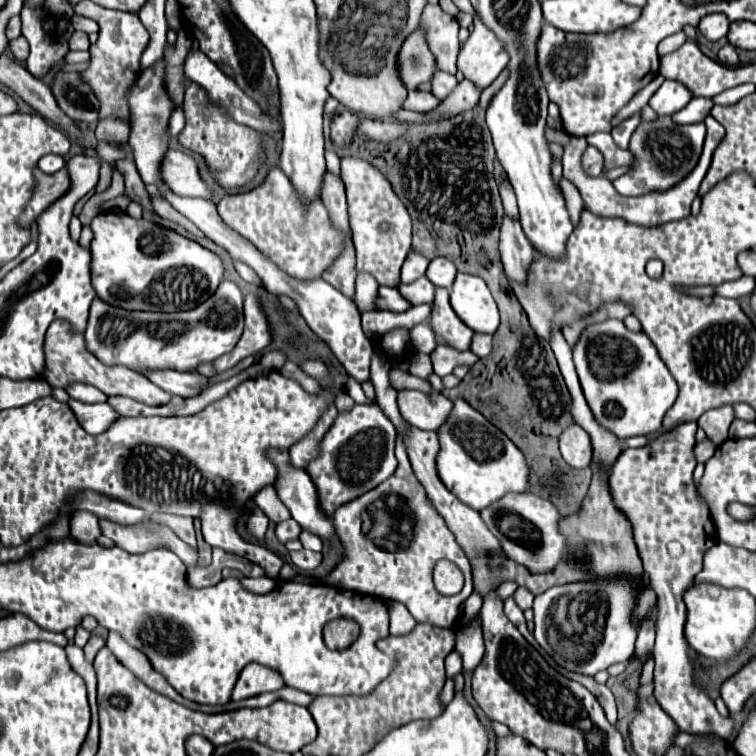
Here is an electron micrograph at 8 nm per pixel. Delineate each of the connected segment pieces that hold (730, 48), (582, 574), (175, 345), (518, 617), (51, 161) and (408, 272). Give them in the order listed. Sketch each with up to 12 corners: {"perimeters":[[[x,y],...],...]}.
{"perimeters":[[[732,43],[718,51],[720,63],[738,65],[738,53]],[[592,463],[578,515],[564,517],[566,563],[512,579],[538,595],[554,585],[642,571],[630,521],[610,495],[610,469]],[[232,281],[192,311],[94,299],[86,347],[106,365],[194,371],[238,343]],[[514,597],[504,601],[506,617],[518,627],[518,631],[532,641],[526,629],[522,609]],[[46,155],[38,161],[42,173],[56,173],[64,167],[58,155]],[[410,249],[402,265],[402,283],[426,273],[430,259]]]}

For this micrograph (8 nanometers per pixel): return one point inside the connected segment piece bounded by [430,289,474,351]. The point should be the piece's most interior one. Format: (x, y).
(444, 323)

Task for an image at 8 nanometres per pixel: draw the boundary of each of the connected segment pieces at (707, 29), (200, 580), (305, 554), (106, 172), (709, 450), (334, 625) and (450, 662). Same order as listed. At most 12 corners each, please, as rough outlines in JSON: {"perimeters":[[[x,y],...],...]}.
{"perimeters":[[[722,13],[700,19],[698,29],[708,41],[726,37],[730,21]],[[188,569],[188,583],[196,589],[222,581],[220,569]],[[292,551],[290,559],[302,571],[314,571],[322,555],[314,551]],[[104,163],[94,193],[104,193],[112,183],[112,167]],[[708,438],[697,443],[694,454],[697,462],[705,463],[717,446]],[[350,619],[330,621],[324,641],[330,649],[346,649],[358,637]],[[458,651],[446,657],[446,677],[462,671],[462,659]]]}

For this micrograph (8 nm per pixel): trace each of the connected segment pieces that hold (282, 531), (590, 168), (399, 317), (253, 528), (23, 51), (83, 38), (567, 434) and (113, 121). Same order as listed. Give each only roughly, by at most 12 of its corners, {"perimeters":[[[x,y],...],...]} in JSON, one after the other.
{"perimeters":[[[294,519],[276,525],[276,537],[282,543],[298,539],[302,533]],[[590,147],[582,155],[588,175],[598,177],[604,169],[602,153]],[[430,305],[392,313],[392,329],[408,327],[430,317]],[[254,509],[248,517],[248,531],[264,539],[268,517]],[[24,37],[10,41],[14,59],[28,57],[28,43]],[[86,33],[70,37],[70,49],[86,51],[90,47]],[[578,425],[560,435],[560,453],[570,467],[592,463],[590,435]],[[118,117],[100,119],[98,139],[126,143],[128,123]]]}

